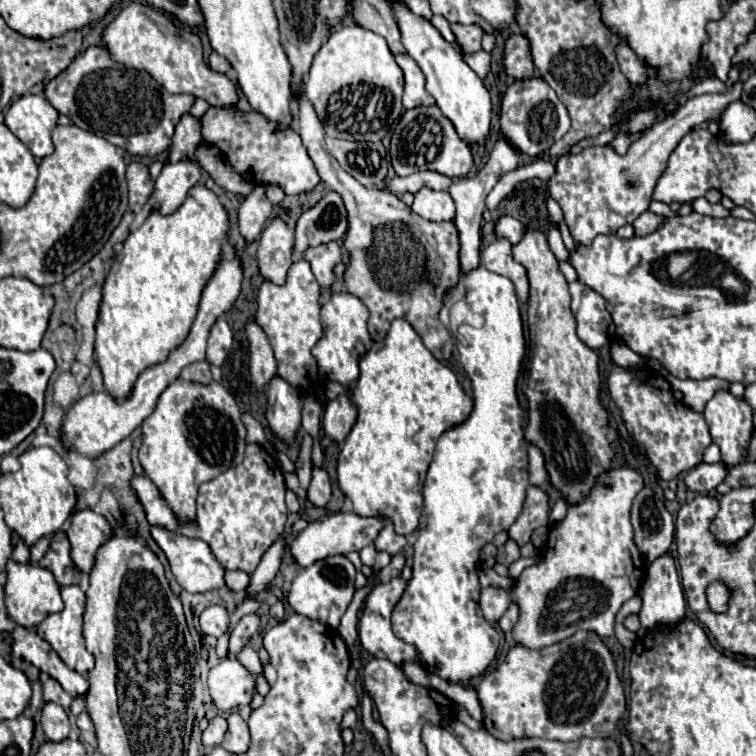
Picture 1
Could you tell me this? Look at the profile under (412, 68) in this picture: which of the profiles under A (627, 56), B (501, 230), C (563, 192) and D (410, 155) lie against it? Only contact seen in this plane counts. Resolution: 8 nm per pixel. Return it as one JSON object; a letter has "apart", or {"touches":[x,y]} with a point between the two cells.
{"A":"apart","B":"apart","C":"apart","D":{"touches":[419,106]}}

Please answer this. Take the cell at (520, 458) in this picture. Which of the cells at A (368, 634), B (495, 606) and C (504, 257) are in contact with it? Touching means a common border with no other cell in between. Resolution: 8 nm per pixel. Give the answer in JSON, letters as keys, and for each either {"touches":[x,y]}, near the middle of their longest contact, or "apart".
{"A":{"touches":[393,630]},"B":{"touches":[480,610]},"C":{"touches":[505,277]}}

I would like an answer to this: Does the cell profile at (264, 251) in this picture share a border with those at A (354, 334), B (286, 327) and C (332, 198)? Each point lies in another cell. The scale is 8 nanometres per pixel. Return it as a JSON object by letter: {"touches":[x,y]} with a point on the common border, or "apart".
{"A":"apart","B":{"touches":[285,276]},"C":{"touches":[293,244]}}

